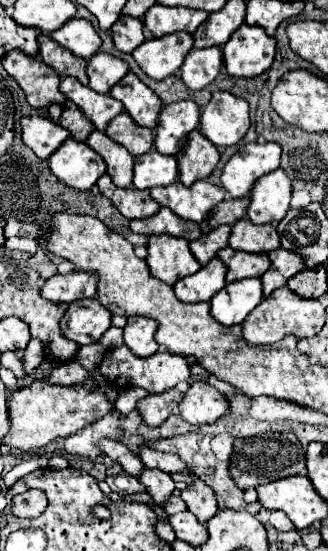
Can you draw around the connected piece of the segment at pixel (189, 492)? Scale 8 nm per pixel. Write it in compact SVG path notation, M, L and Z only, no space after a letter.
M198 477L182 491L180 497L184 499L188 511L192 511L204 525L218 513L216 493L212 493L212 489L204 485L204 481L200 481Z

